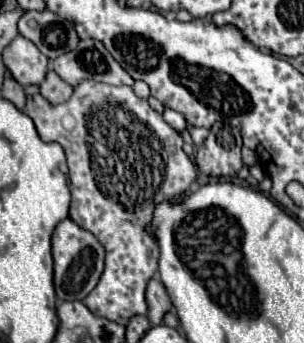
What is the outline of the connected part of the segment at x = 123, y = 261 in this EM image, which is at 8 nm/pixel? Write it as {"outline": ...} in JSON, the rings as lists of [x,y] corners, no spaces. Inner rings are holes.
{"outline":[[[81,81],[73,89],[73,95],[59,105],[49,103],[43,95],[29,95],[23,113],[33,119],[43,141],[59,143],[65,149],[71,181],[69,217],[79,227],[91,231],[105,247],[105,271],[97,287],[83,299],[83,303],[93,315],[111,319],[121,325],[127,325],[133,315],[147,315],[145,287],[155,275],[159,259],[159,247],[147,231],[147,223],[151,221],[155,205],[167,199],[179,201],[197,177],[193,161],[183,151],[181,135],[169,123],[165,123],[161,113],[151,109],[147,99],[137,97],[133,87],[107,85],[99,81]]]}

